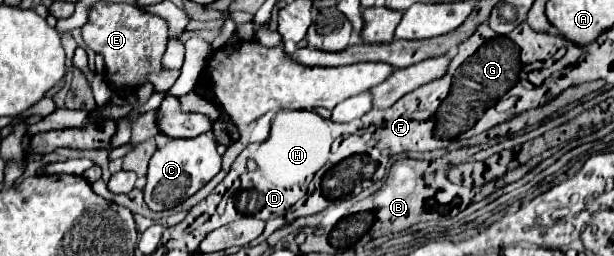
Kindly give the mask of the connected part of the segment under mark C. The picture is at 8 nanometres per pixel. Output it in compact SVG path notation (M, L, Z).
M211 131L193 139L169 139L167 145L157 149L149 161L147 183L143 187L145 203L151 211L173 209L181 201L195 195L219 171L221 171L221 155L217 151L215 135Z

